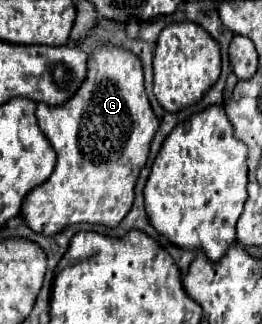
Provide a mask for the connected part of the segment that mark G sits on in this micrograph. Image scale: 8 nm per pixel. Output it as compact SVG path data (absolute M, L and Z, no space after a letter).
M96 47L88 61L88 77L76 91L76 95L60 107L38 103L36 117L42 133L56 149L58 161L50 179L26 195L22 203L22 217L26 225L34 233L42 233L46 237L56 235L68 225L76 223L118 227L118 223L126 217L134 203L134 185L140 175L140 169L148 161L150 143L158 131L158 119L152 113L144 91L144 73L140 59L120 47Z

